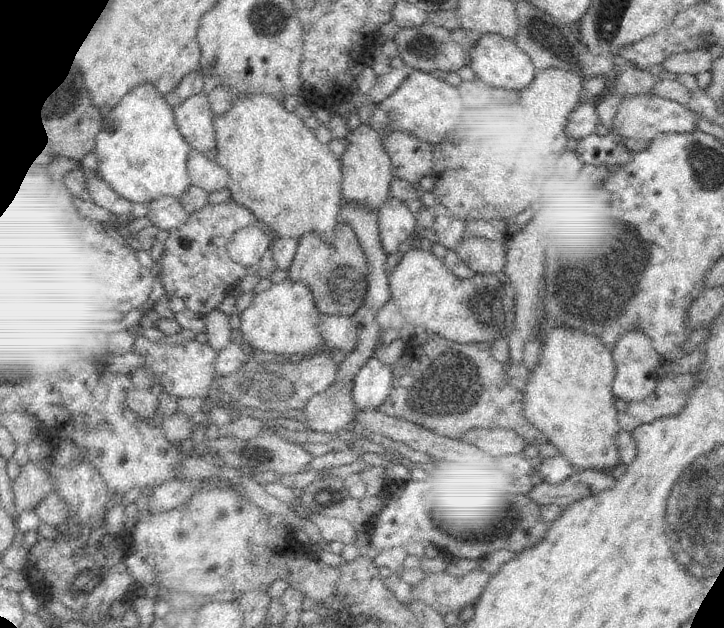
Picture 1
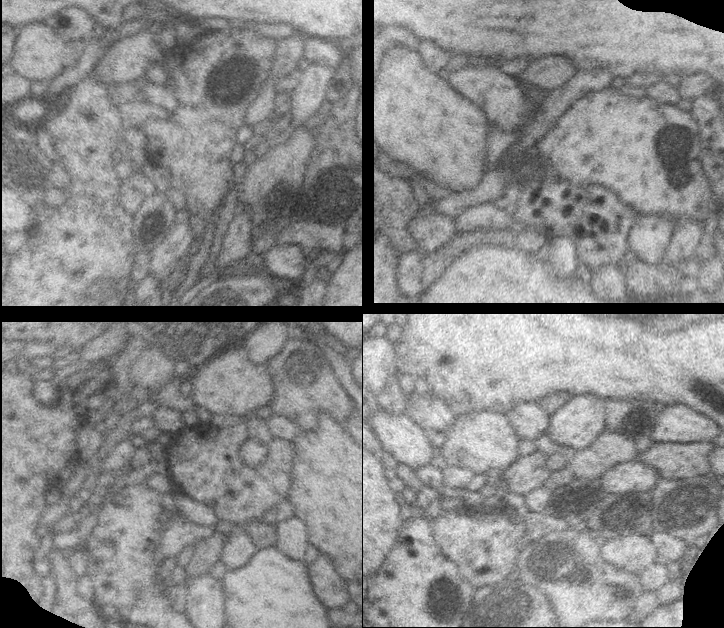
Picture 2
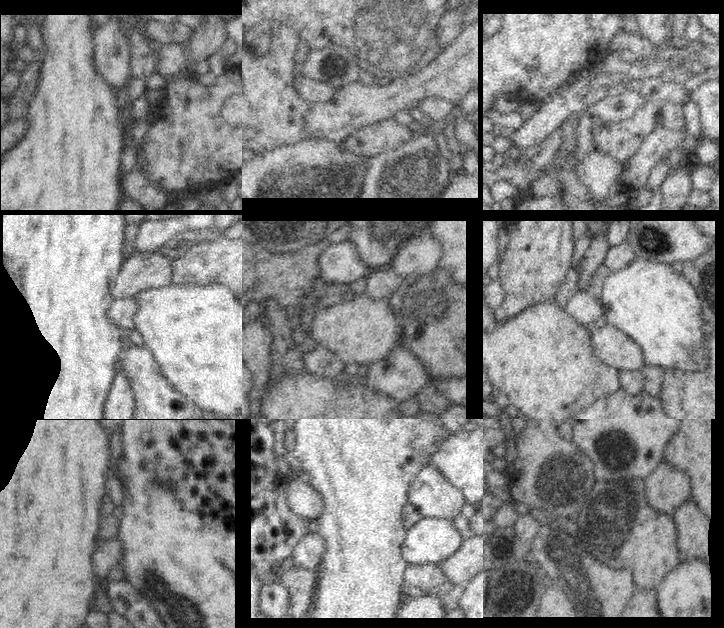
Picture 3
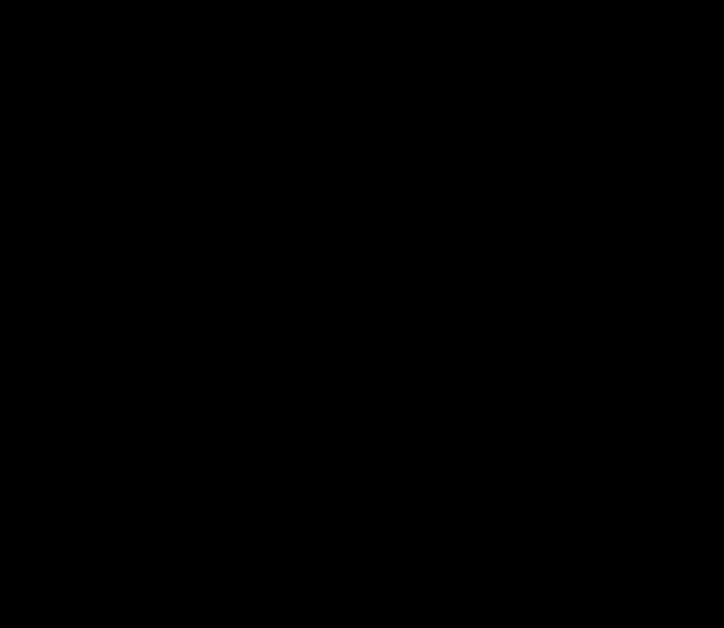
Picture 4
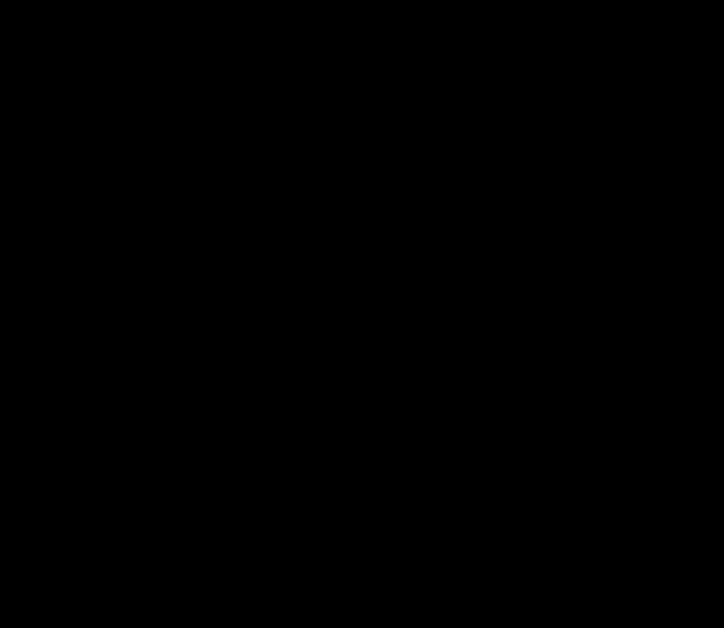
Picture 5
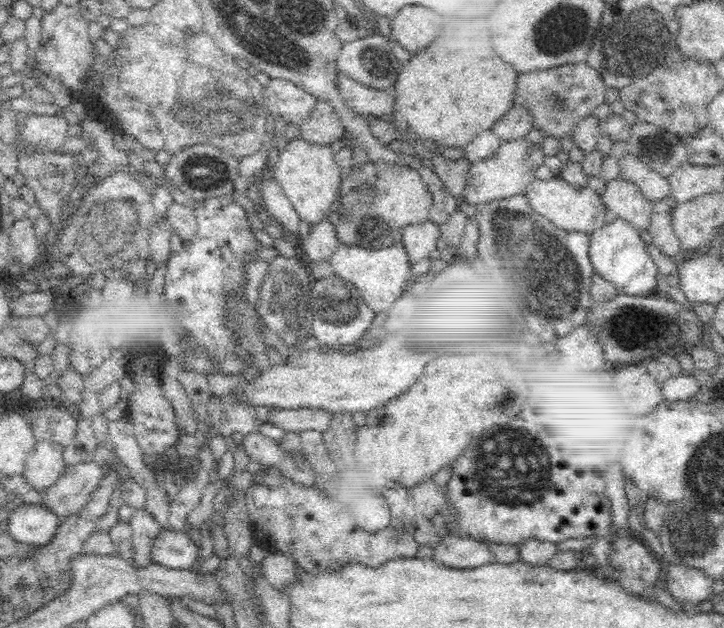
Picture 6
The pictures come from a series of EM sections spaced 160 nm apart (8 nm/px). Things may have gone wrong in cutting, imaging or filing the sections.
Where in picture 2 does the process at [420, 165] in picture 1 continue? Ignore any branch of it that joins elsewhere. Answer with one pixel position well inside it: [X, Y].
[434, 417]

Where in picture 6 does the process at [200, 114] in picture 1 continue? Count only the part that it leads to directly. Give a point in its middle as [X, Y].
[414, 27]

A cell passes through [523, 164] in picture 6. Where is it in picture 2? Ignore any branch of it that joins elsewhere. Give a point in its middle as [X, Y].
[405, 440]

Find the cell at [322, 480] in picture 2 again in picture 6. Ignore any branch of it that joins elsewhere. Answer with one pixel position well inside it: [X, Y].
[456, 88]

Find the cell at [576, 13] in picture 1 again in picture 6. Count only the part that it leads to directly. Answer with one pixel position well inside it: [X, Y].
[704, 280]

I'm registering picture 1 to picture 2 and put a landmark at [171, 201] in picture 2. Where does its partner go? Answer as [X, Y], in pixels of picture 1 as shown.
[339, 493]

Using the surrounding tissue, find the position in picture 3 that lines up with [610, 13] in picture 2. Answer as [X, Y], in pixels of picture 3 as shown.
[33, 454]

